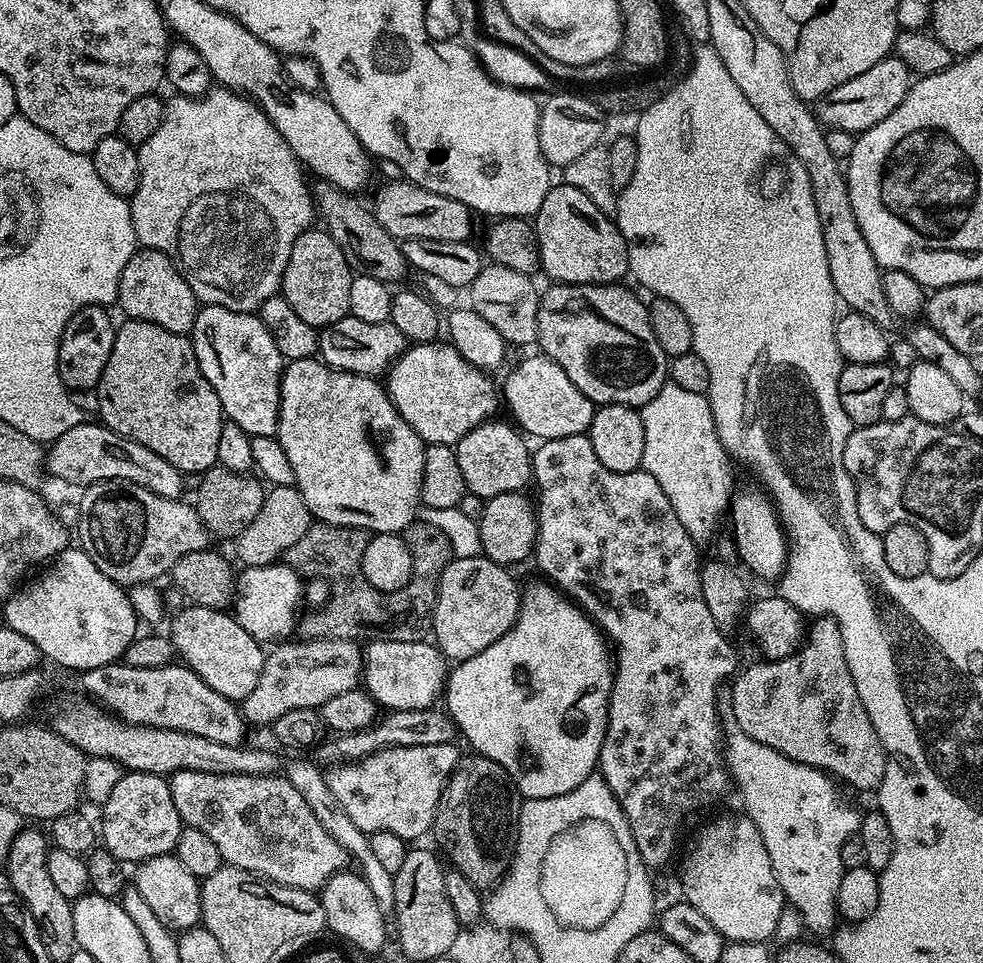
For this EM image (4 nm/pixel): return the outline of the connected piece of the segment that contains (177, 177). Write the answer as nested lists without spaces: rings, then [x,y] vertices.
[[[223,86],[209,91],[201,98],[179,94],[173,95],[173,97],[172,101],[170,99],[167,101],[164,109],[164,121],[160,123],[158,130],[154,134],[150,134],[150,138],[146,138],[146,142],[142,142],[138,146],[140,181],[138,190],[130,197],[132,221],[137,241],[143,247],[157,248],[162,254],[166,254],[172,259],[174,266],[182,274],[182,278],[186,278],[190,290],[194,290],[197,301],[201,305],[217,304],[235,312],[255,313],[262,306],[262,302],[266,302],[266,298],[277,295],[281,291],[290,250],[297,238],[313,227],[314,201],[309,181],[304,181],[305,169],[290,150],[290,146],[286,146],[286,138],[282,138],[282,134],[278,134],[274,122],[270,122],[270,118],[266,118],[266,114],[257,106],[255,100]]]

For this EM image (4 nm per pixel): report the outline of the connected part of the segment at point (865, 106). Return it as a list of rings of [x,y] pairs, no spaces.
[[[889,54],[882,62],[870,66],[866,74],[858,74],[858,78],[850,78],[850,82],[842,82],[830,94],[823,97],[818,108],[818,116],[828,128],[846,130],[859,134],[873,128],[882,118],[886,118],[906,98],[908,89],[913,83],[913,73],[895,55]]]

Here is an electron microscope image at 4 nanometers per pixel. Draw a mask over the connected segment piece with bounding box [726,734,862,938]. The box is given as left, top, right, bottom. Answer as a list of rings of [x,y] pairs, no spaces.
[[[736,734],[732,742],[726,746],[726,762],[730,767],[731,777],[734,784],[740,787],[740,796],[744,799],[743,811],[754,822],[754,826],[758,826],[758,830],[762,834],[762,842],[766,842],[766,854],[770,854],[770,866],[774,866],[774,874],[778,878],[778,886],[782,886],[782,894],[786,901],[787,907],[797,912],[801,916],[805,929],[809,933],[811,931],[816,936],[831,937],[838,927],[838,913],[836,910],[836,899],[838,898],[838,882],[842,882],[846,871],[846,863],[844,864],[844,843],[848,839],[855,837],[860,830],[861,813],[852,809],[852,804],[839,792],[837,781],[829,776],[827,772],[822,772],[818,768],[811,768],[805,764],[794,762],[790,758],[786,758],[782,754],[778,754],[778,750],[770,750],[770,746],[762,746],[762,742],[754,742],[754,738],[743,734]]]

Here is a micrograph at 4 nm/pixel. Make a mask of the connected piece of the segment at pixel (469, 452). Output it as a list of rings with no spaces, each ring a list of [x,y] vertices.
[[[489,418],[483,424],[474,426],[474,430],[470,430],[454,446],[458,467],[462,469],[462,478],[466,478],[468,492],[481,498],[524,492],[527,484],[529,487],[533,483],[532,452],[527,444],[529,441],[519,427],[511,423],[503,424],[496,419]]]

